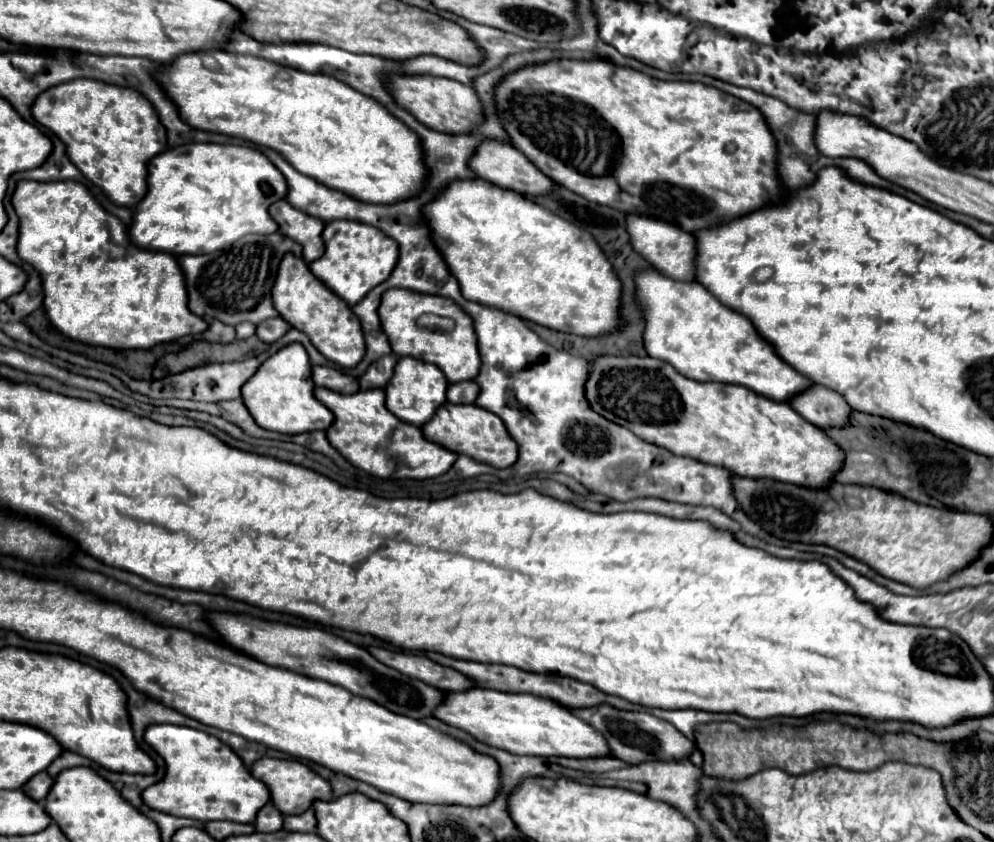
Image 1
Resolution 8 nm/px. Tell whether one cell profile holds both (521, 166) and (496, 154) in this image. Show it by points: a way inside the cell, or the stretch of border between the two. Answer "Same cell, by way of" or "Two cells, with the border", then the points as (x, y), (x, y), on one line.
Same cell, by way of (512, 156)

